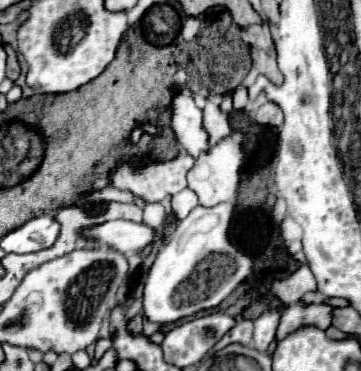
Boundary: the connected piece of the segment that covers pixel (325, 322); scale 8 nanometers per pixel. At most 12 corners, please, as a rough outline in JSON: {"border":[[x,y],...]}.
{"border":[[292,303],[282,309],[276,341],[302,327],[328,329],[334,307]]}

